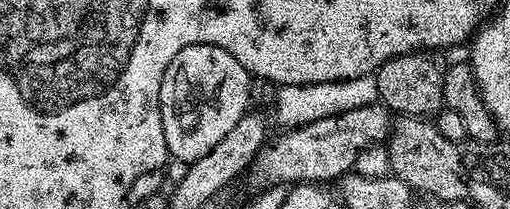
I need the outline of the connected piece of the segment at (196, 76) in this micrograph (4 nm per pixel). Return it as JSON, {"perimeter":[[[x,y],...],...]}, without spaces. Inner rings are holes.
{"perimeter":[[[190,45],[169,63],[161,79],[161,123],[167,152],[182,163],[209,155],[249,112],[253,78],[229,51],[216,45]]]}

